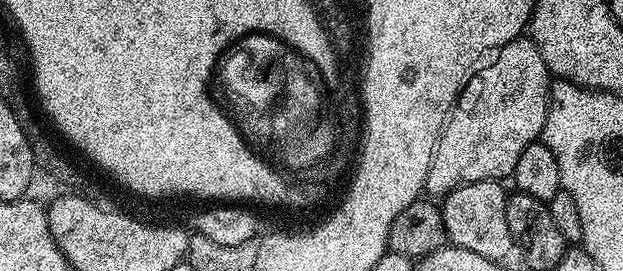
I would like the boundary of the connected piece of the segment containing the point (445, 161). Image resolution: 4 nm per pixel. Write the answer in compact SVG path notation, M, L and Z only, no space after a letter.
M521 36L510 40L495 51L492 60L489 66L481 65L464 83L456 105L444 123L444 129L436 142L430 172L424 181L429 195L447 196L451 190L471 182L507 179L518 164L518 156L522 156L524 149L544 133L550 105L550 71L531 37Z

